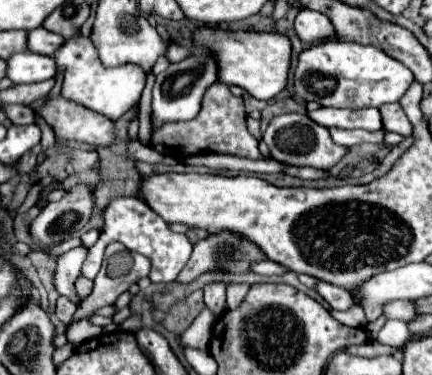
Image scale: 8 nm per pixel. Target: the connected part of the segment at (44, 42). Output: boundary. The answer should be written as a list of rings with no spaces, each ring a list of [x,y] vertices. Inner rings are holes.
[[[38,27],[28,33],[28,49],[34,53],[42,53],[42,55],[54,55],[62,47],[64,41],[66,39],[62,35],[52,33],[44,27]]]

